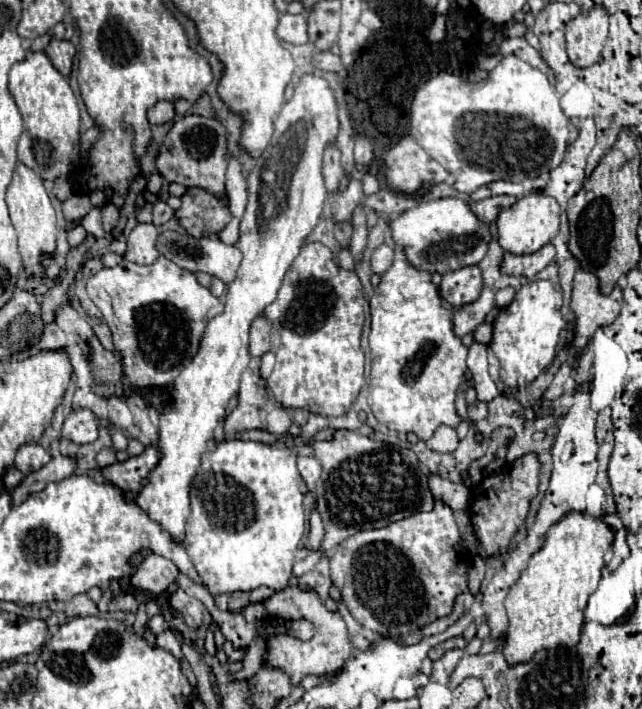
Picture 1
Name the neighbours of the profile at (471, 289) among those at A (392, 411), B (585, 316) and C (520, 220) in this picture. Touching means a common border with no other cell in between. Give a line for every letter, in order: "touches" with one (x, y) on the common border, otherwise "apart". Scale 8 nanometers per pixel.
A: touches (439, 294)
B: apart
C: apart

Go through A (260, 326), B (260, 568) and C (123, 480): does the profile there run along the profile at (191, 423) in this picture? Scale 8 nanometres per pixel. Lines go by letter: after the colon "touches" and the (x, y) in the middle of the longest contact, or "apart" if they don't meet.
A: touches (248, 334)
B: touches (189, 492)
C: touches (158, 461)

